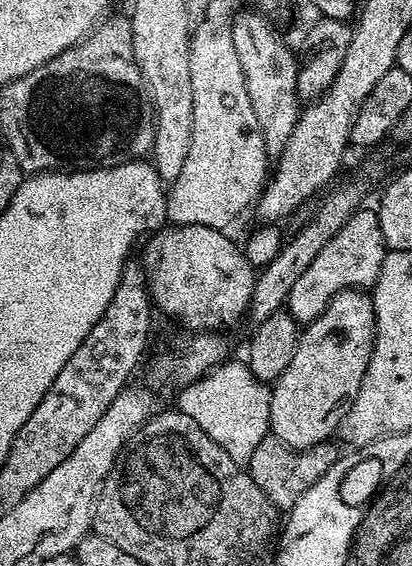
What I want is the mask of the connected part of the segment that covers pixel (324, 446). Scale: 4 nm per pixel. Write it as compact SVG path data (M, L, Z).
M268 434L264 440L257 442L257 450L253 450L253 458L245 468L250 472L253 482L261 486L261 494L265 494L269 502L273 502L280 510L290 510L301 498L301 494L305 494L313 482L320 480L334 466L337 451L333 445L324 442L312 448L293 450L289 445L282 444L277 437Z

